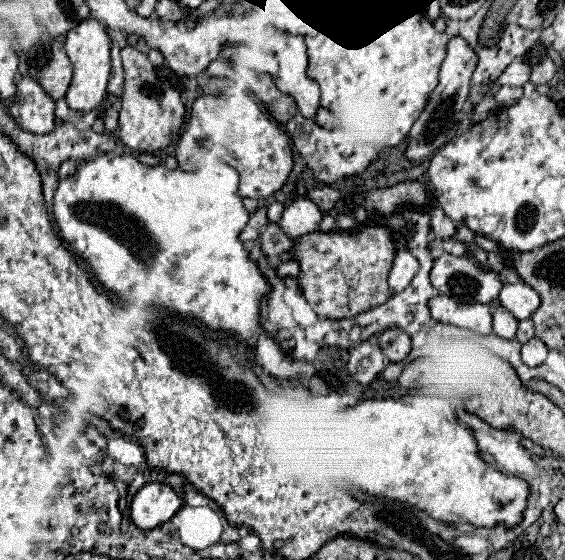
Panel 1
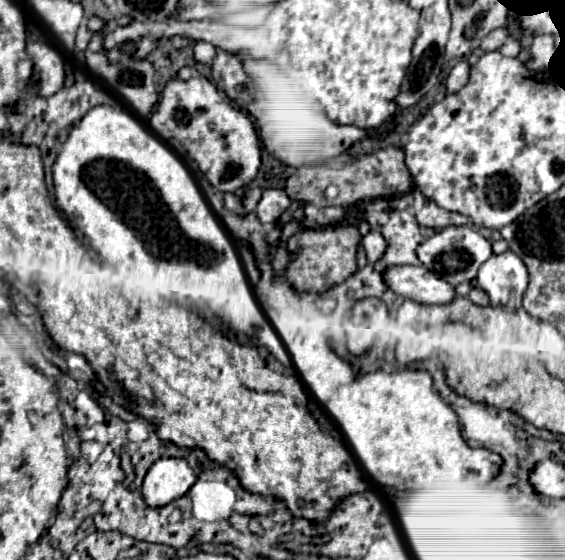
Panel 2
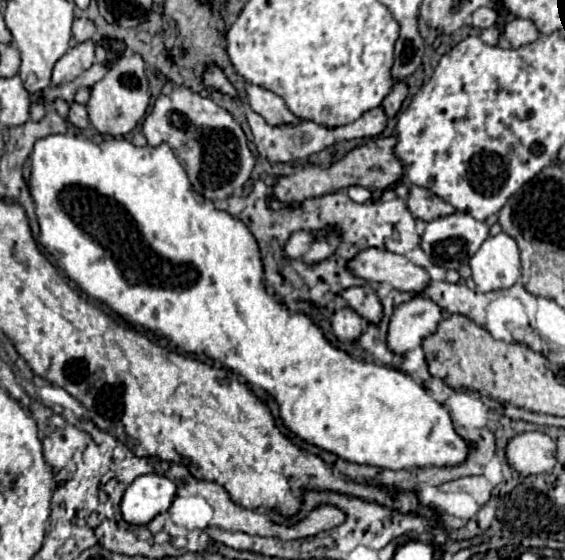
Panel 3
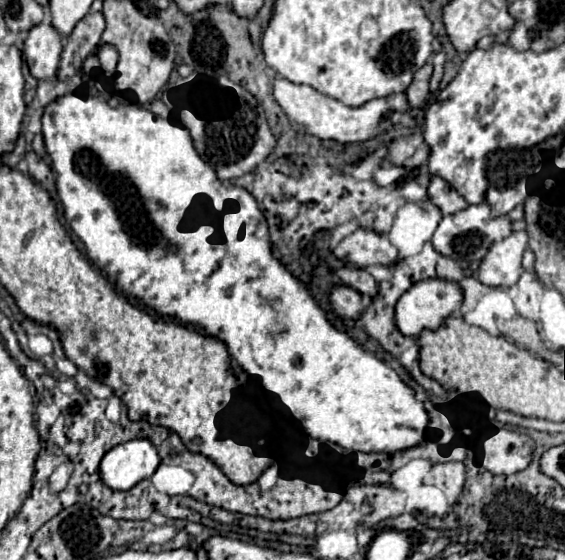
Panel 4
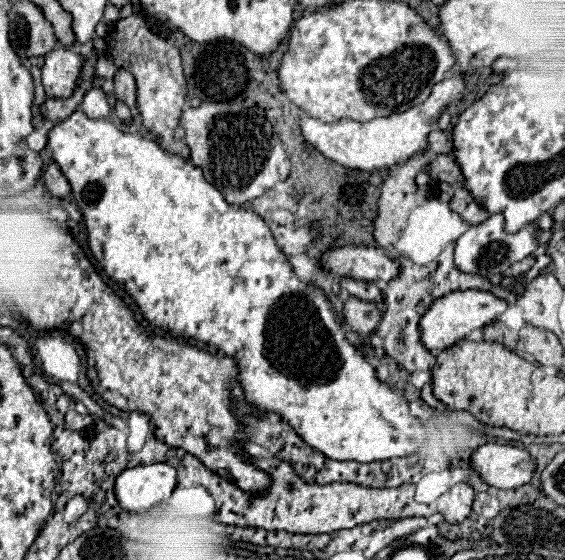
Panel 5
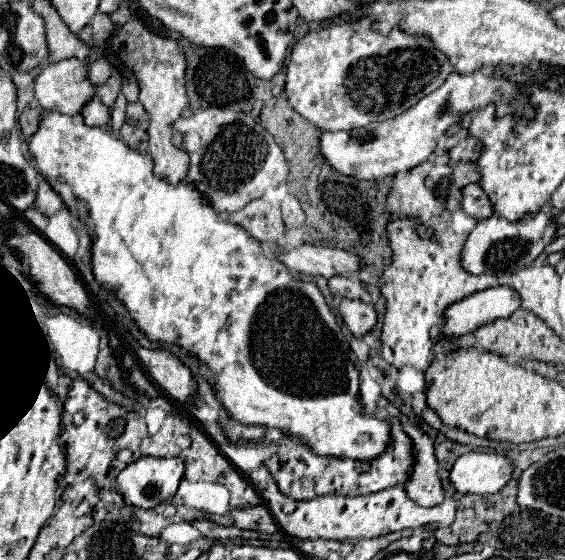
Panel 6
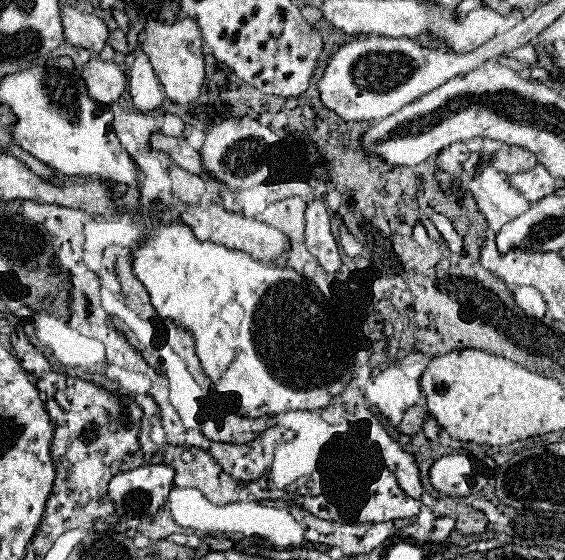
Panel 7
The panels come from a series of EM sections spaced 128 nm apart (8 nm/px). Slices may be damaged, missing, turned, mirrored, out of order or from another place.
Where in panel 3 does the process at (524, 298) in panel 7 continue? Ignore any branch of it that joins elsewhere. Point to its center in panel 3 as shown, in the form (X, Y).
(418, 317)

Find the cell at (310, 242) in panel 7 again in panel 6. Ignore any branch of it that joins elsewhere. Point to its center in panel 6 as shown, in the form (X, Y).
(349, 288)

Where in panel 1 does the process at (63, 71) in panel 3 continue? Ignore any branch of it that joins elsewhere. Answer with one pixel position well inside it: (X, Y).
(376, 67)

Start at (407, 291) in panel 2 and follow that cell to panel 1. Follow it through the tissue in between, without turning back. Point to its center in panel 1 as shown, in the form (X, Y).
(477, 318)

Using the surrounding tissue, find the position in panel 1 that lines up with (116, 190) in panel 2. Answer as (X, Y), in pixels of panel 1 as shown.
(119, 228)

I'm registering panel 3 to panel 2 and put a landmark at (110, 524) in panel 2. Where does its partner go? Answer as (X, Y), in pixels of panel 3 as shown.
(97, 545)

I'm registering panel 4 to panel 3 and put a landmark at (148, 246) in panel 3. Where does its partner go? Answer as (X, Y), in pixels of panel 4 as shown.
(155, 213)

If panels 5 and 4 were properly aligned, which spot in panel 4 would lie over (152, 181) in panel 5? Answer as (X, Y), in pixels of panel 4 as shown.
(139, 159)

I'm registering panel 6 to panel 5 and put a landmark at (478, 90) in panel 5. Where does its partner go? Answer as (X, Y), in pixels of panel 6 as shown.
(476, 92)

